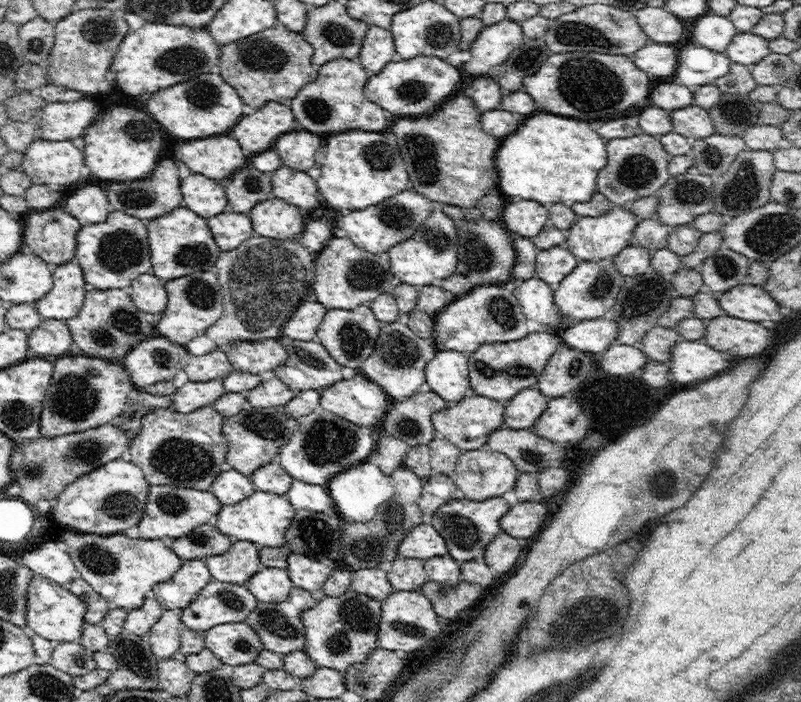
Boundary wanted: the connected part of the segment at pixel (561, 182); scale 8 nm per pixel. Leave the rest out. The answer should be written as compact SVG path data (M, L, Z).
M558 114L530 116L514 134L510 134L496 153L499 190L508 196L536 200L547 209L554 203L571 207L575 202L588 202L600 168L606 166L606 144L590 124Z

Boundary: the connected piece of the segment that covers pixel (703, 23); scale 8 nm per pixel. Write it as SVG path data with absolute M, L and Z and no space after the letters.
M709 12L697 19L693 34L696 44L724 53L737 31L728 17Z

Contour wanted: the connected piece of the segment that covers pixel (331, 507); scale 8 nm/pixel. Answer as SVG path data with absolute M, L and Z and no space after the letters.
M293 480L290 491L286 495L296 511L326 512L328 510L328 514L332 514L332 512L339 514L333 498L324 485L316 486Z

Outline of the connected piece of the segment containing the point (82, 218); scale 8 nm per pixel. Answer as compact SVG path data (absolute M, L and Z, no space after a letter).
M86 186L66 198L68 212L81 226L104 222L110 211L107 193L100 186Z

